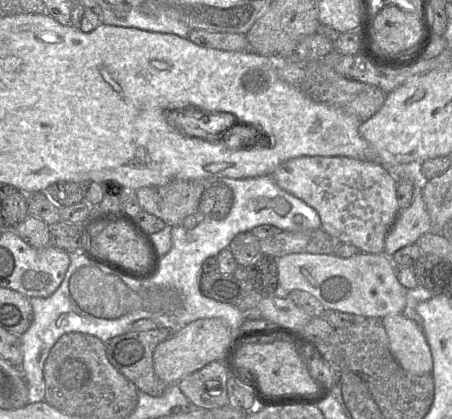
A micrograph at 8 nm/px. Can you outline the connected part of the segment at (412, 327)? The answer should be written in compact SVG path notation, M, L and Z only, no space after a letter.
M402 313L382 320L390 352L401 367L415 375L432 373L432 353L421 326Z

